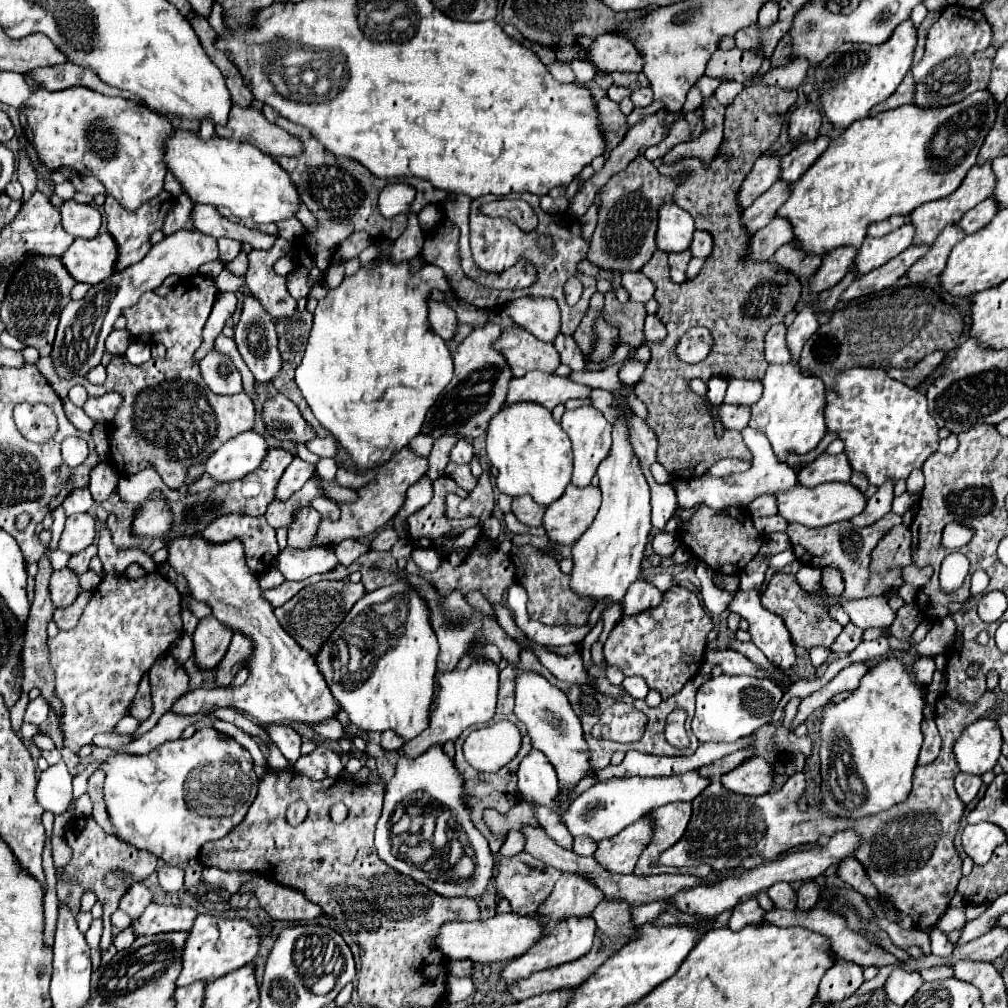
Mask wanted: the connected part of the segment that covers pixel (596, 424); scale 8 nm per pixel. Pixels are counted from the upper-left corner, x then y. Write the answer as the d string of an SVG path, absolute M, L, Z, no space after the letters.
M585 405L579 409L565 411L563 419L561 419L561 427L573 443L573 477L571 477L571 483L575 487L587 487L591 483L591 477L595 475L595 471L599 467L599 461L607 455L607 451L611 447L611 423L607 423L607 419L603 415L599 415L599 411L595 411L595 407Z

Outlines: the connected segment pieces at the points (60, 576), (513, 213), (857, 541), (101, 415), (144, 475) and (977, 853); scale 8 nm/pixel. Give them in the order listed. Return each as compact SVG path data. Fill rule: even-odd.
M69 567L55 571L51 575L49 591L55 607L71 605L79 595L79 575L75 575L75 571L71 571Z
M495 199L485 203L481 211L491 217L507 217L515 221L523 231L533 231L537 227L537 215L523 199Z
M889 513L887 517L879 519L877 523L869 525L869 529L853 529L847 521L831 523L827 527L803 527L799 523L791 523L787 529L787 535L793 543L793 553L797 559L805 565L815 565L815 567L837 567L843 571L843 581L845 581L845 591L843 595L847 599L855 597L869 597L869 595L883 595L891 587L901 587L901 577L899 571L889 571L889 573L871 573L869 571L869 553L877 545L877 541L893 527L899 525L901 517L895 513Z
M107 393L101 397L89 397L83 405L83 411L95 421L103 425L111 425L111 419L115 417L115 411L121 407L123 397L119 393Z
M143 469L137 475L123 475L119 479L117 491L119 491L121 501L131 501L131 503L143 503L151 495L151 491L163 491L172 501L177 501L190 494L188 491L181 494L177 490L171 490L153 469Z
M977 823L977 825L967 825L963 829L963 849L967 855L973 857L975 863L983 865L991 859L995 847L1003 845L1007 837L1003 835L1003 829L995 827L993 823Z

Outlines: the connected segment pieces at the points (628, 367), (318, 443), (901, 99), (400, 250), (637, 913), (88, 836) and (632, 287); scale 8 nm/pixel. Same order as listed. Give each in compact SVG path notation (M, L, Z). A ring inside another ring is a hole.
M625 360L618 374L619 379L626 385L635 386L645 371L646 365L647 363L643 361Z
M327 435L325 439L321 437L315 437L307 443L307 449L319 457L335 457L337 453L337 441L333 435Z
M911 71L907 73L907 79L903 79L903 83L899 85L899 91L895 91L895 95L891 95L891 99L885 99L883 103L879 103L879 107L873 107L871 113L881 113L881 111L887 111L887 109L895 109L899 105L905 105L905 103L911 103L911 99L915 97L915 79L911 75Z
M409 213L409 227L403 231L403 235L395 241L393 253L391 253L391 263L405 263L419 255L423 247L423 233L417 225L417 215Z
M655 901L655 903L647 903L647 905L633 907L633 909L631 909L633 923L639 927L639 925L643 925L643 923L647 923L647 921L653 921L667 905L669 905L669 901Z
M79 817L79 819L75 819L65 837L67 837L69 847L73 849L73 859L63 869L61 881L65 881L65 883L77 883L85 891L93 891L97 895L97 901L103 905L103 935L101 935L103 943L101 943L101 947L107 949L109 943L111 943L111 913L119 907L119 901L127 893L129 886L134 883L141 883L143 879L147 879L155 871L157 857L151 855L149 851L143 851L143 849L139 851L137 847L133 847L129 843L123 843L117 837L113 837L113 835L107 835L95 823L95 819L91 819L91 817ZM111 867L113 869L125 869L125 871L129 871L127 883L122 884L115 891L109 891L109 889L103 887L103 873L109 871Z
M625 271L621 283L629 291L631 301L647 303L653 297L653 293L655 293L655 285L641 271Z

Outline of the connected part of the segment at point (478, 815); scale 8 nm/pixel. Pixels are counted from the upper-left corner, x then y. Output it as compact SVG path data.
M469 729L463 731L461 737L455 741L455 749L457 749L455 767L457 767L459 775L463 775L463 779L465 779L465 793L467 793L467 797L469 797L469 799L467 799L467 809L469 809L469 813L471 813L471 821L473 821L475 827L485 835L485 839L489 839L491 851L497 853L497 851L501 849L501 845L503 845L503 837L493 835L493 833L485 827L485 823L483 823L483 809L485 809L485 807L493 807L493 809L497 809L499 813L507 813L507 809L513 805L513 797L509 797L509 795L513 795L515 789L517 789L517 777L515 777L515 775L509 775L509 767L503 767L499 773L481 773L481 771L473 769L473 767L465 761L463 751L461 751L463 741L465 741L467 735L469 735Z

